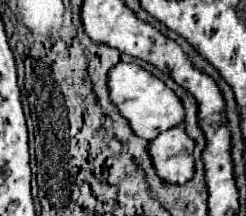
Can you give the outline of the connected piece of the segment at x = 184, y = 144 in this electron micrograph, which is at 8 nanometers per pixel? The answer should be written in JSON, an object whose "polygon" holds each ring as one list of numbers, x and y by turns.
{"polygon":[[182,124,150,140,148,152,158,178,168,184,184,184,190,180,194,172,192,148,194,142,188,138]]}

